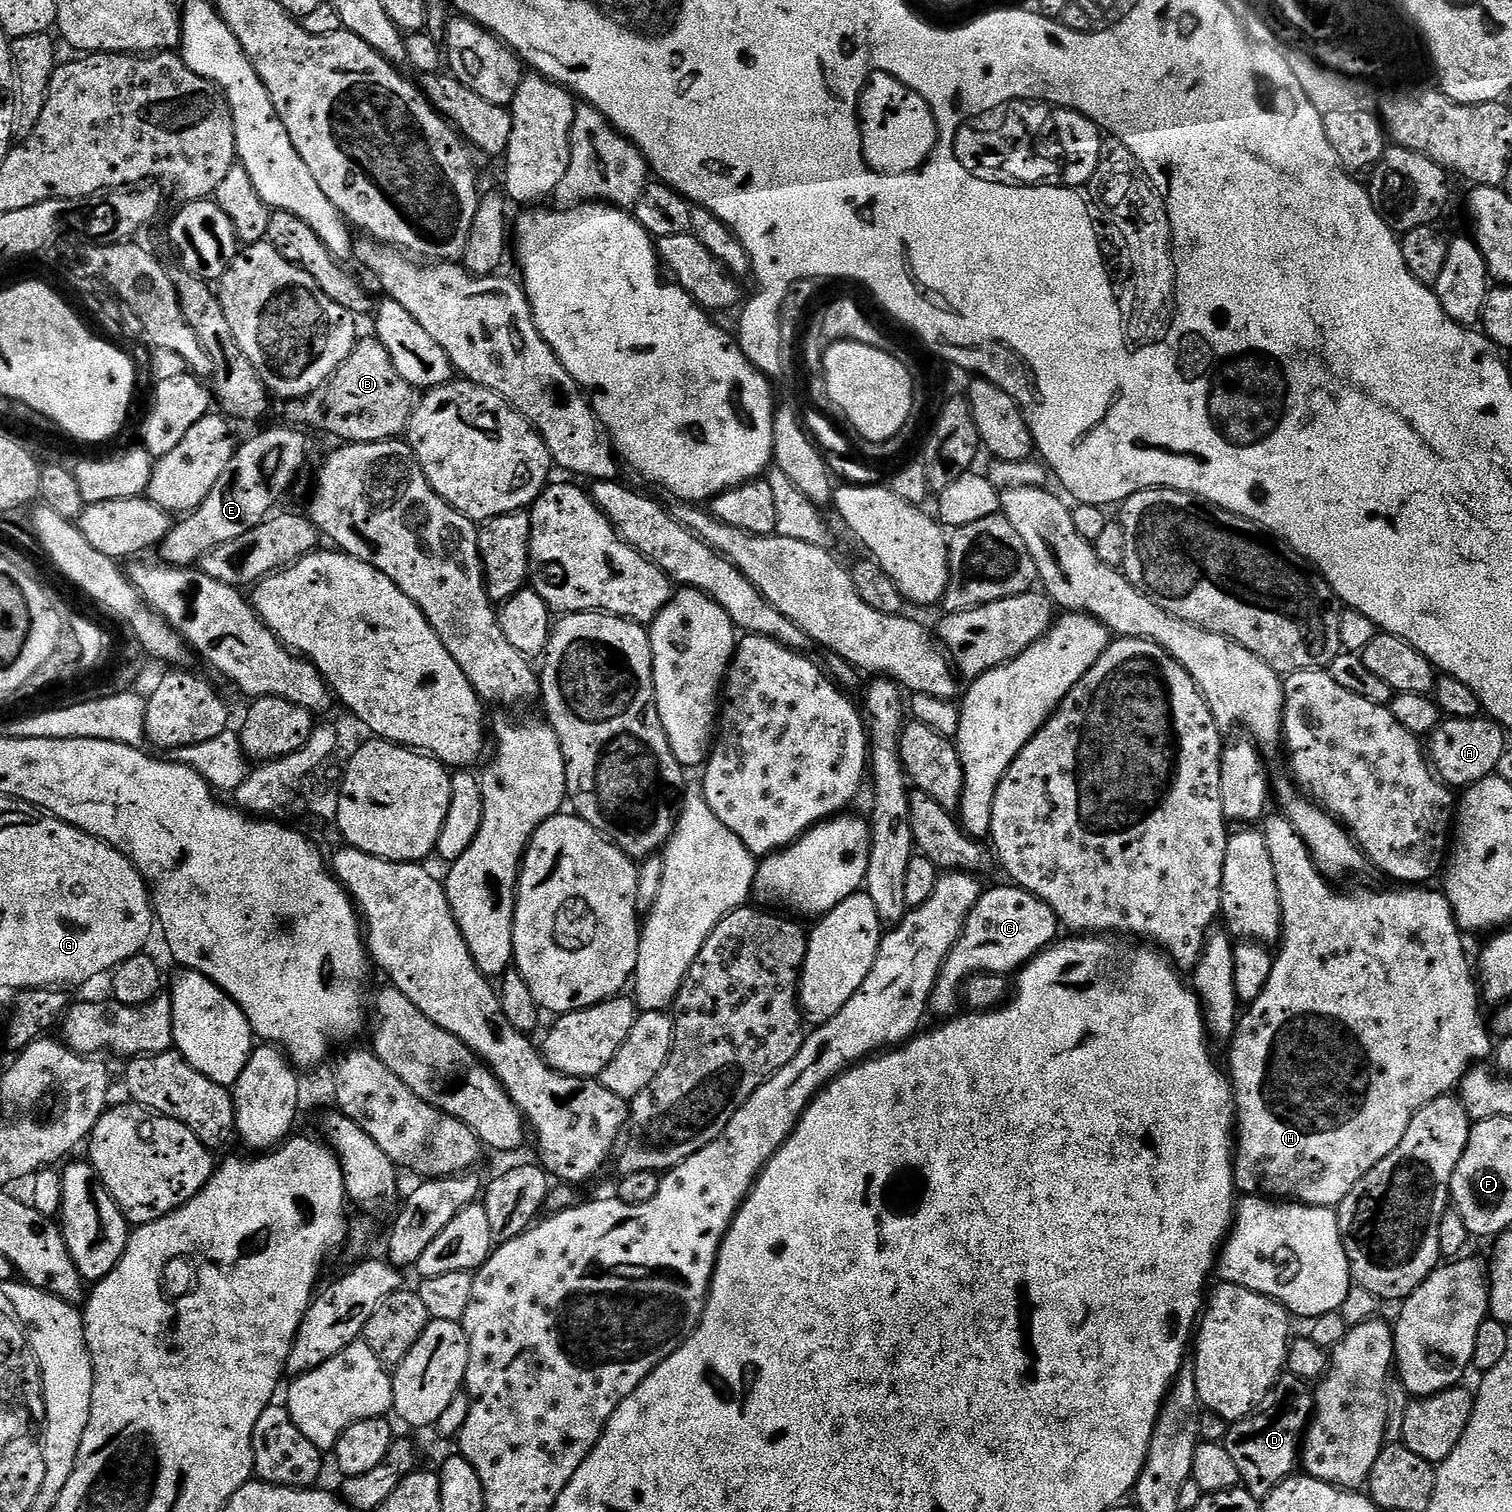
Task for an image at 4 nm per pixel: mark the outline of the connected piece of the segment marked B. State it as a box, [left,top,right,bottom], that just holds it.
[283,334,418,444]

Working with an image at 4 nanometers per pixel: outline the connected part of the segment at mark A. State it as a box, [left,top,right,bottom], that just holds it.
[1426,718,1505,790]

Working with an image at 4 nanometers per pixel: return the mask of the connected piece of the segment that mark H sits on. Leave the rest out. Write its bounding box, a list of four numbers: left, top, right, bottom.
[1228,814,1494,1208]

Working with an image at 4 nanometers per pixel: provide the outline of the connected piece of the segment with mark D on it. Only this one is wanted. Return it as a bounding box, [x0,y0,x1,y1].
[1222,1375,1316,1502]

